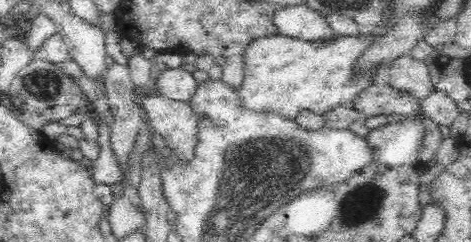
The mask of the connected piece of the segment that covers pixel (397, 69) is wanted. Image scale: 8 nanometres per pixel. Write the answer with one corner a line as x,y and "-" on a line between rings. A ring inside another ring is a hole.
409,54
393,59
390,63
389,74
391,88
420,101
434,91
424,60
413,59

